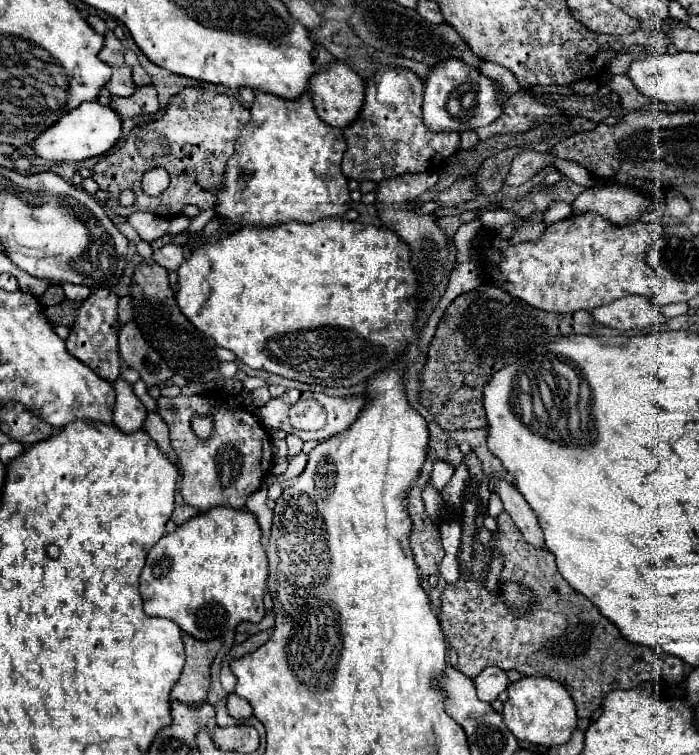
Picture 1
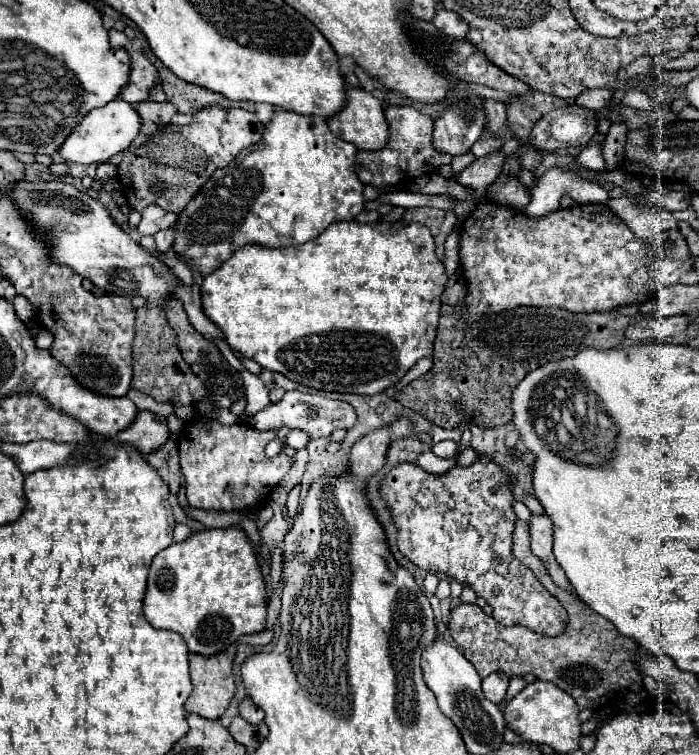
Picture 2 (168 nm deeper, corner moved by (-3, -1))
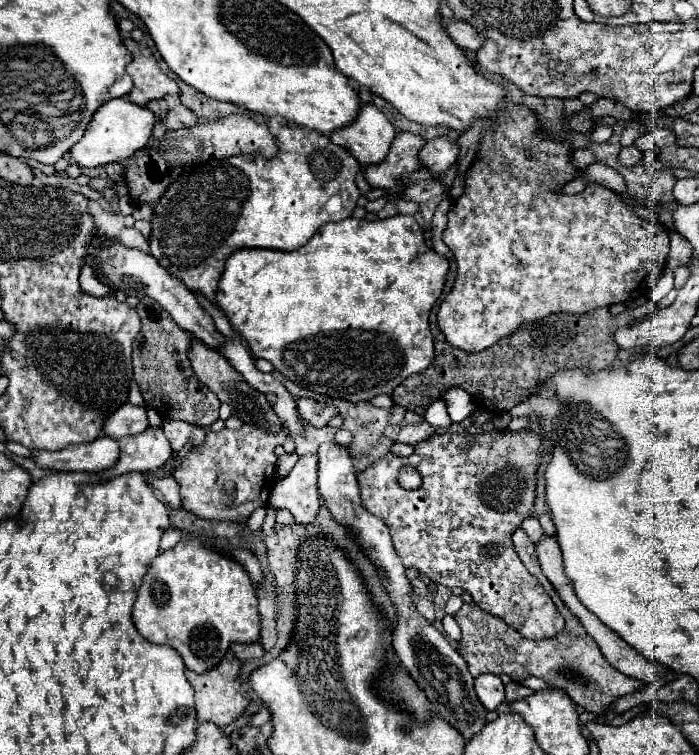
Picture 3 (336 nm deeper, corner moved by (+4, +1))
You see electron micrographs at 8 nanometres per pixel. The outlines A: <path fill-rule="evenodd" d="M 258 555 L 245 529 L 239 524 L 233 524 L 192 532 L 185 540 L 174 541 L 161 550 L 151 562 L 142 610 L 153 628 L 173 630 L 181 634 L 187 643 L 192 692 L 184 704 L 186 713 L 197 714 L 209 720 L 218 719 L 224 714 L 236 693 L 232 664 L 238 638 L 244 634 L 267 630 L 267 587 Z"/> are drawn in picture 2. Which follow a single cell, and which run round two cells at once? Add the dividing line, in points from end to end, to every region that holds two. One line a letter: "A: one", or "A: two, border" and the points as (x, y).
A: two, border (235, 644), (230, 644), (220, 652), (211, 655), (190, 653)

